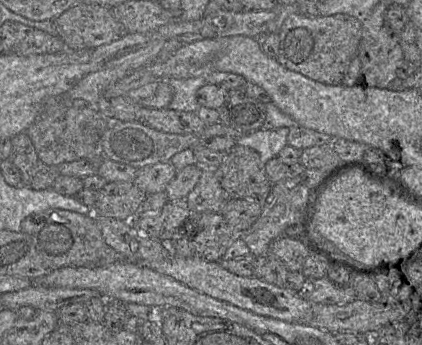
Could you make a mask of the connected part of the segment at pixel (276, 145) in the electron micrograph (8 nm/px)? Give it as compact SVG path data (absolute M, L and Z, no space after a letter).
M289 128L258 129L244 134L236 140L237 145L243 145L255 150L263 163L278 156L278 153L287 145Z

